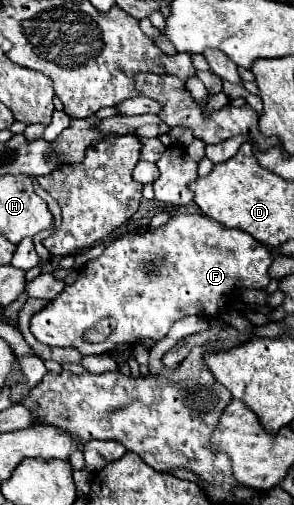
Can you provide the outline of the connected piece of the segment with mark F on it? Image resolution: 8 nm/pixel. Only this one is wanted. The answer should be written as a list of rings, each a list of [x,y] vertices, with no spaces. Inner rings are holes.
[[[179,214],[179,216],[175,216],[175,218],[171,218],[165,226],[161,226],[159,230],[145,230],[145,232],[139,232],[139,234],[125,234],[125,236],[121,236],[121,238],[117,238],[99,258],[95,258],[95,260],[89,260],[81,270],[81,274],[79,274],[79,278],[77,278],[77,282],[75,284],[71,284],[71,286],[65,286],[65,290],[55,298],[55,300],[51,300],[43,310],[39,310],[37,314],[33,314],[33,318],[31,318],[31,334],[41,342],[41,344],[47,344],[47,346],[61,346],[61,348],[65,348],[65,346],[71,346],[71,348],[75,348],[75,350],[79,350],[83,356],[87,356],[87,354],[105,354],[105,352],[109,352],[111,348],[115,348],[117,344],[137,344],[139,340],[143,340],[143,338],[153,338],[153,340],[163,340],[165,336],[167,336],[167,330],[171,328],[171,324],[173,322],[177,322],[177,320],[181,320],[183,316],[189,316],[189,314],[195,314],[195,316],[203,316],[203,314],[207,314],[207,318],[215,318],[217,314],[219,314],[219,310],[221,308],[227,308],[227,300],[229,300],[229,296],[231,296],[231,292],[235,292],[235,290],[241,290],[241,288],[265,288],[267,284],[269,284],[269,266],[271,266],[271,262],[273,262],[273,254],[263,246],[263,244],[259,244],[253,236],[249,236],[249,234],[245,234],[245,232],[241,232],[241,230],[229,230],[229,228],[225,228],[225,226],[221,226],[219,222],[213,222],[213,218],[207,218],[207,216],[203,216],[203,214]],[[105,316],[111,316],[111,318],[115,318],[117,320],[117,328],[113,330],[113,334],[105,340],[105,342],[99,342],[99,344],[87,344],[87,342],[83,342],[83,332],[87,330],[87,328],[91,328],[93,324],[97,324],[101,318],[105,318]]]

